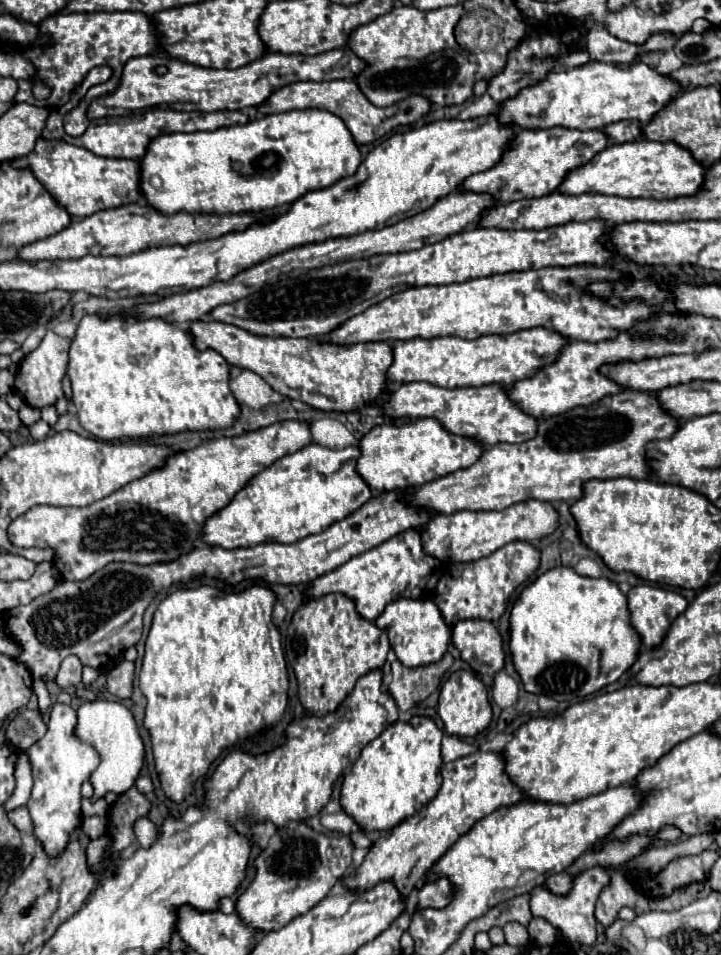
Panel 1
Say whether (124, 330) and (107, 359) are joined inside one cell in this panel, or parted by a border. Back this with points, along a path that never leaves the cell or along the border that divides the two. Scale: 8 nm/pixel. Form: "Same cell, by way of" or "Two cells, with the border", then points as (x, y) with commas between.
Same cell, by way of (115, 345)

